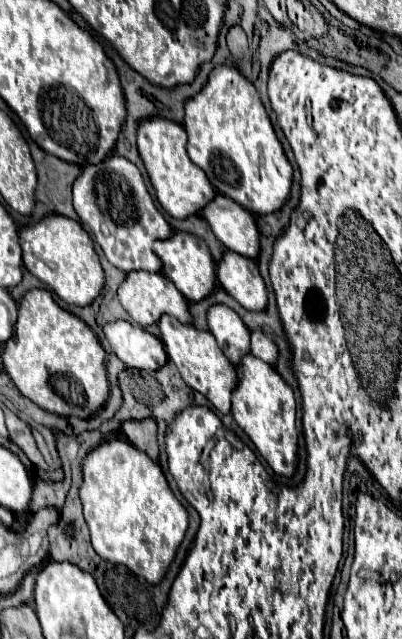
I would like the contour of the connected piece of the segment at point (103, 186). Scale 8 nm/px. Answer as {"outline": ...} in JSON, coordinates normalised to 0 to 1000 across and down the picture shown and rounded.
{"outline":[[[276,243],[246,258],[216,258],[182,286],[182,324],[206,352],[231,365],[266,408],[301,424],[400,424],[381,396],[391,374],[415,374],[425,355],[386,324],[346,264],[301,243]]]}

